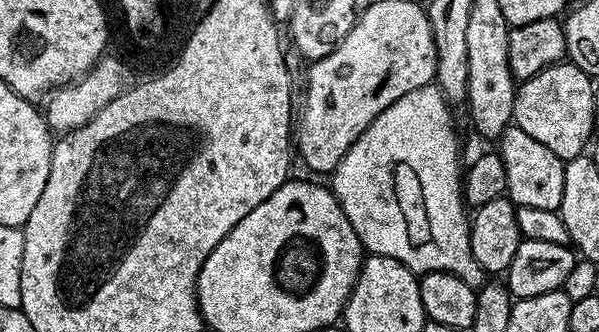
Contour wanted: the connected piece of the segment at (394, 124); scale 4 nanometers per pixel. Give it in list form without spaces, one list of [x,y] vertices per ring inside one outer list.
[[[433,84],[399,96],[399,100],[384,110],[365,129],[365,134],[351,144],[347,156],[343,156],[341,163],[333,169],[331,189],[369,254],[399,260],[399,264],[418,276],[447,272],[459,276],[463,284],[480,288],[485,285],[487,275],[471,252],[470,219],[462,197],[463,162],[461,166],[452,113],[454,111],[444,95]]]

